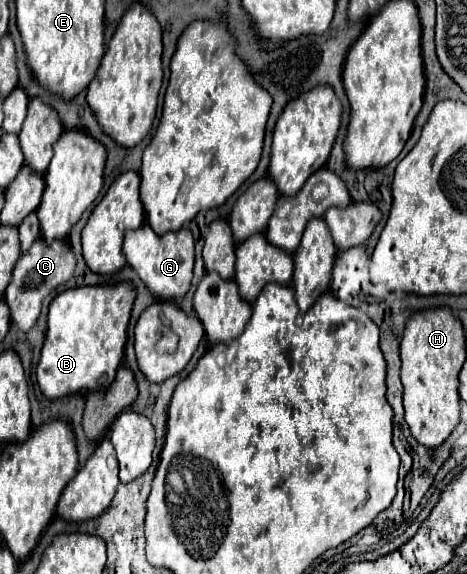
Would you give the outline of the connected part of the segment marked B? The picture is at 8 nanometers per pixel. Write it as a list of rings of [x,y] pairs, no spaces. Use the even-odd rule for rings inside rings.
[[[127,282],[69,288],[53,298],[47,318],[47,334],[35,372],[41,392],[49,400],[111,386],[123,360],[133,300],[135,288]]]

